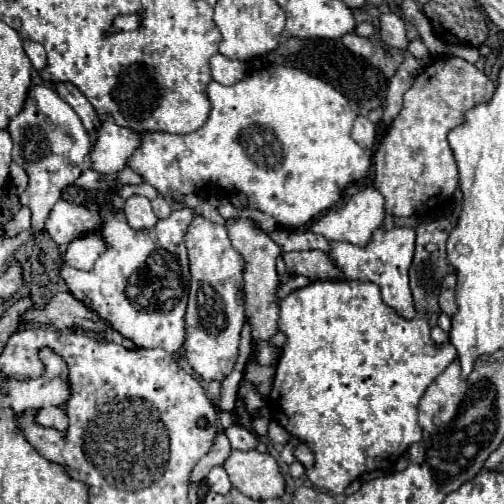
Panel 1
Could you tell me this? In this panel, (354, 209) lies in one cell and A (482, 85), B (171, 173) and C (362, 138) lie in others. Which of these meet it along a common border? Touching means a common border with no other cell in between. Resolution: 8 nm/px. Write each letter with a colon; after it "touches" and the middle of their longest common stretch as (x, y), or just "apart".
A: touches (381, 195)
B: touches (318, 216)
C: apart

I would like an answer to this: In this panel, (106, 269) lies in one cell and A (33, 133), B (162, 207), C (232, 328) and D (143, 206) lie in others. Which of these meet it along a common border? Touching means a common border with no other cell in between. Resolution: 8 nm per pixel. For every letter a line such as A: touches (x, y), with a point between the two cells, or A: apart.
A: touches (49, 212)
B: touches (168, 215)
C: touches (189, 281)
D: touches (138, 229)

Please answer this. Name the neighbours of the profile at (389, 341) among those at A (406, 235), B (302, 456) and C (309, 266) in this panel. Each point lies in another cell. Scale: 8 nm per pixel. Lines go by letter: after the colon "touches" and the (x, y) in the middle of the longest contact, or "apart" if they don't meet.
A: touches (381, 296)
B: touches (310, 450)
C: touches (325, 279)

